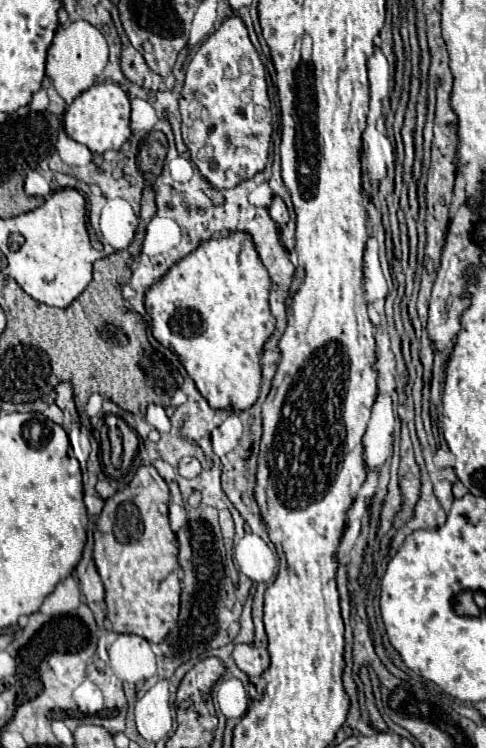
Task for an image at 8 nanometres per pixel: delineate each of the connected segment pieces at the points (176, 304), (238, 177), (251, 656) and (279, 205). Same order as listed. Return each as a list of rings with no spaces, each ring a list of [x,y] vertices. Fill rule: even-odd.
[[[230,232],[220,238],[204,240],[176,262],[168,272],[154,282],[144,296],[146,312],[152,318],[154,338],[170,348],[184,364],[188,376],[196,382],[200,394],[212,408],[252,406],[260,394],[260,352],[264,342],[274,332],[274,316],[268,308],[270,276],[246,232]]]
[[[230,14],[222,26],[202,42],[200,50],[188,64],[180,98],[182,140],[190,152],[190,160],[214,188],[234,188],[242,180],[262,172],[268,162],[268,146],[272,138],[272,114],[266,84],[266,70],[252,46],[244,22]]]
[[[236,644],[232,656],[234,656],[238,668],[248,678],[260,676],[268,668],[268,664],[270,664],[268,650],[262,644]]]
[[[280,196],[272,198],[272,204],[270,204],[268,212],[270,212],[270,216],[276,224],[286,224],[288,222],[288,208],[286,208],[286,204]]]

